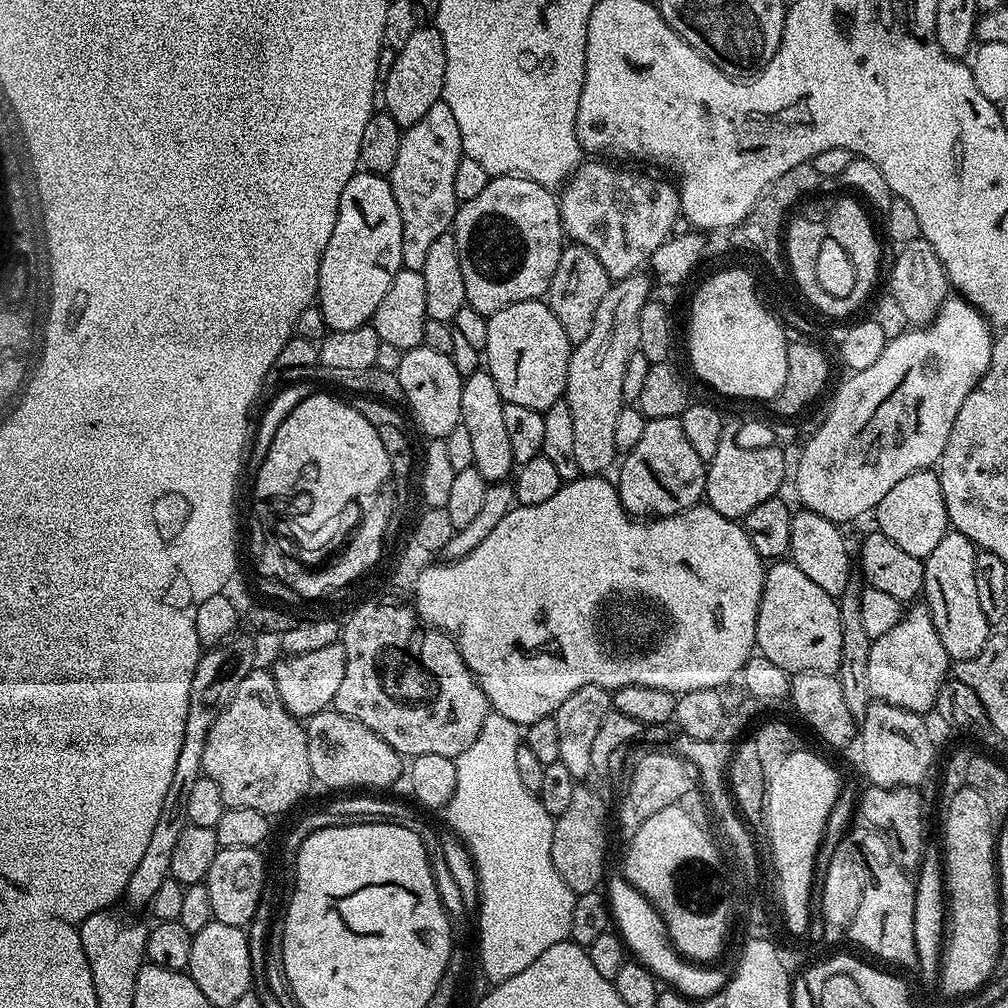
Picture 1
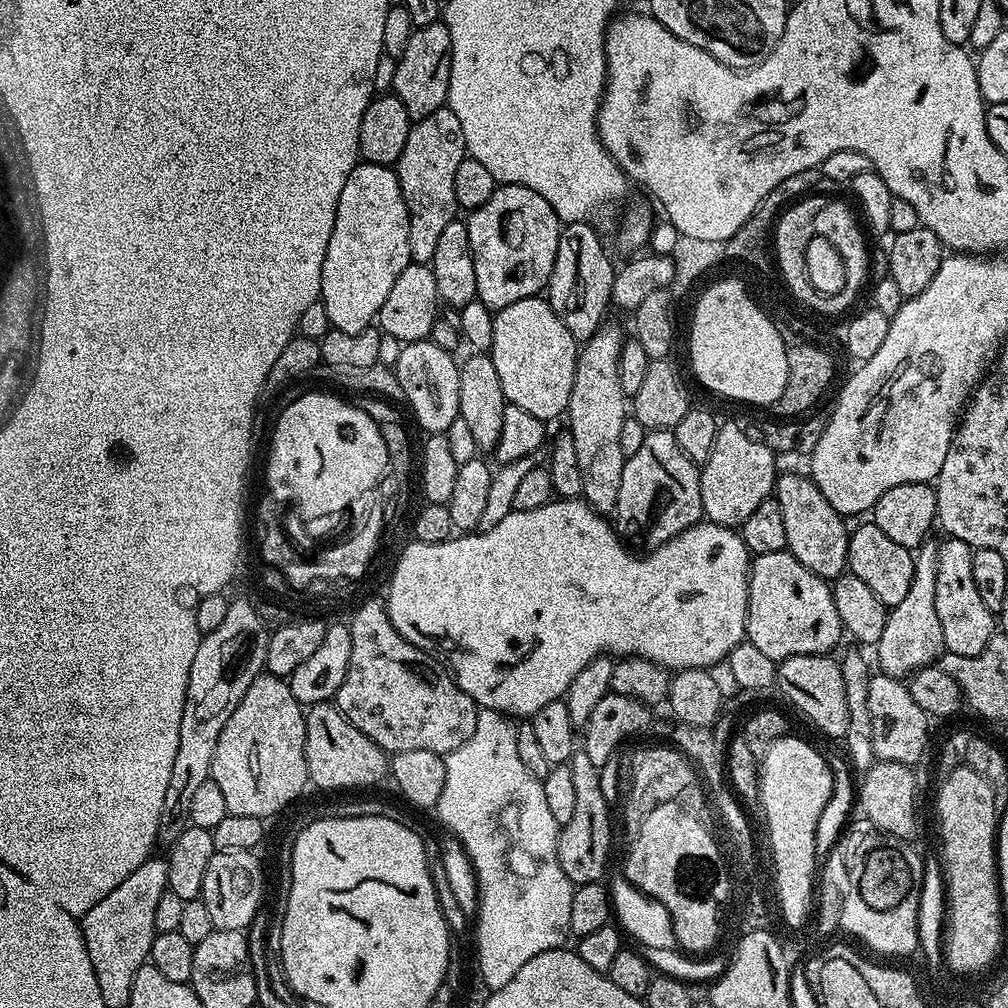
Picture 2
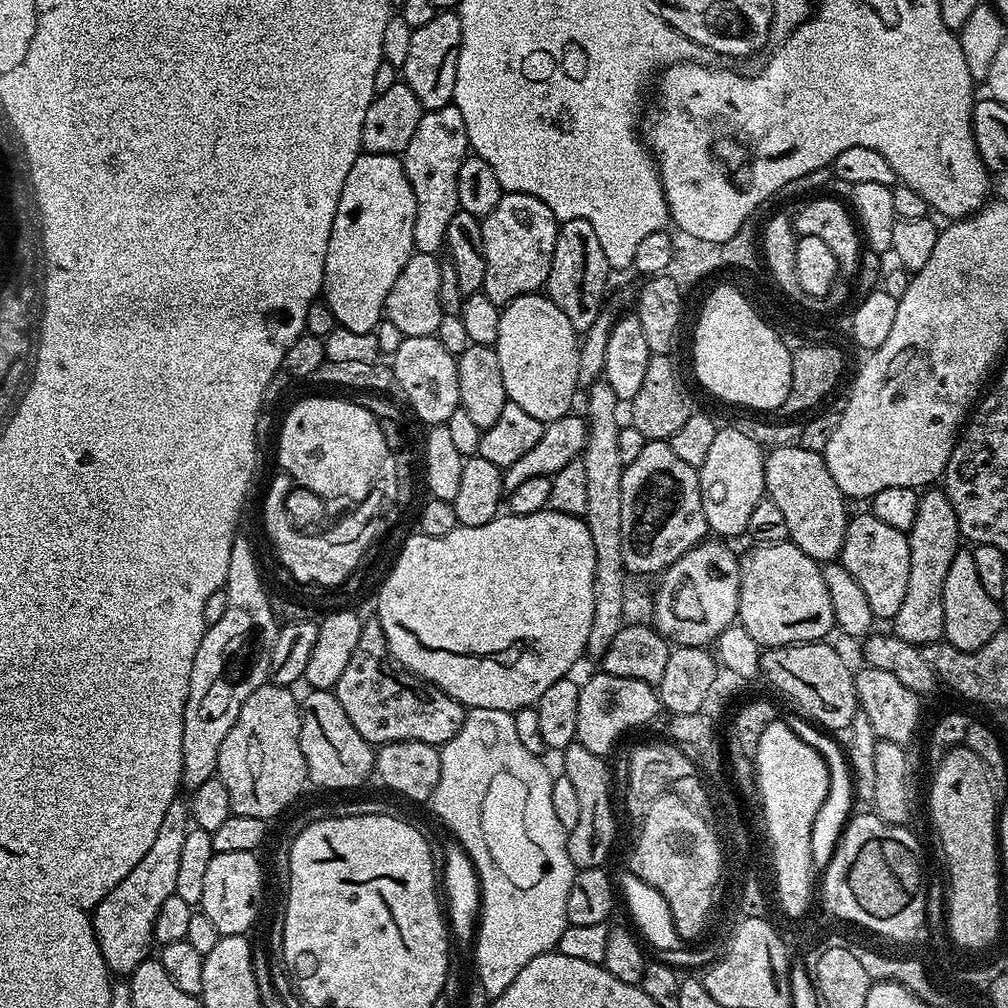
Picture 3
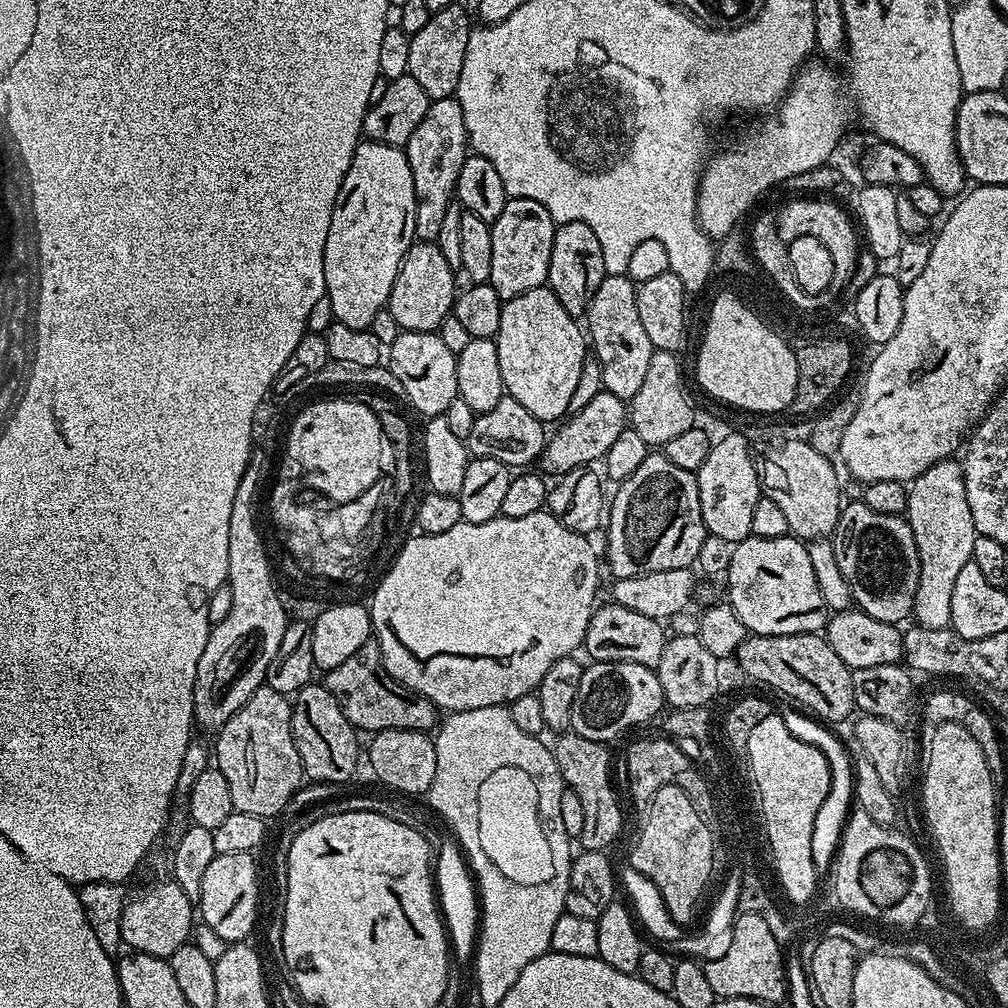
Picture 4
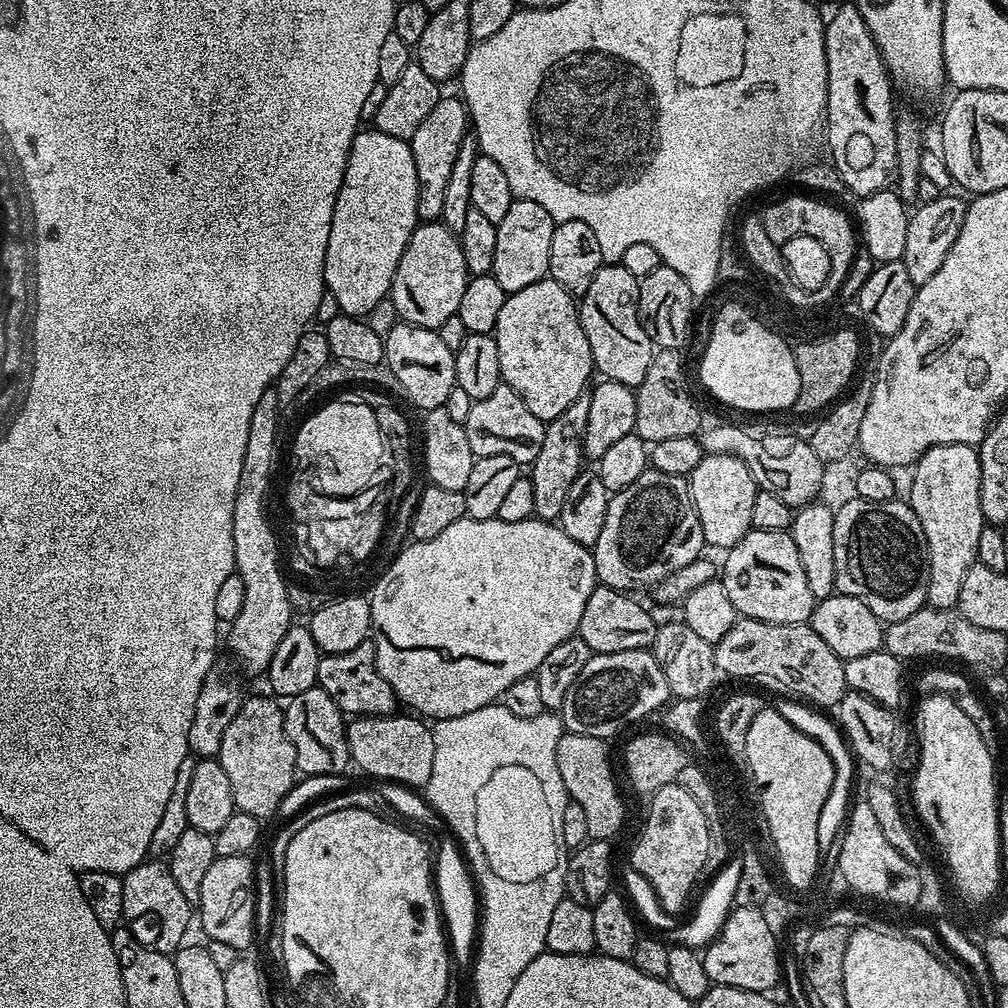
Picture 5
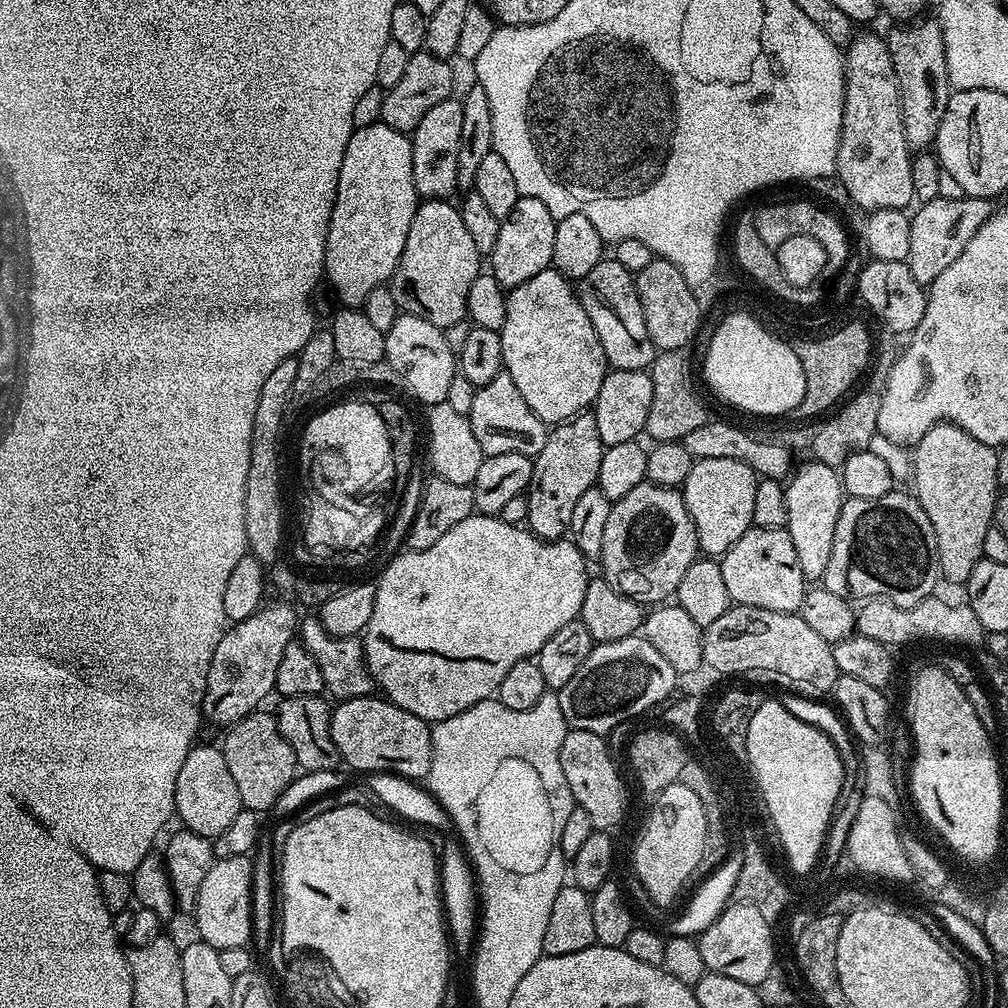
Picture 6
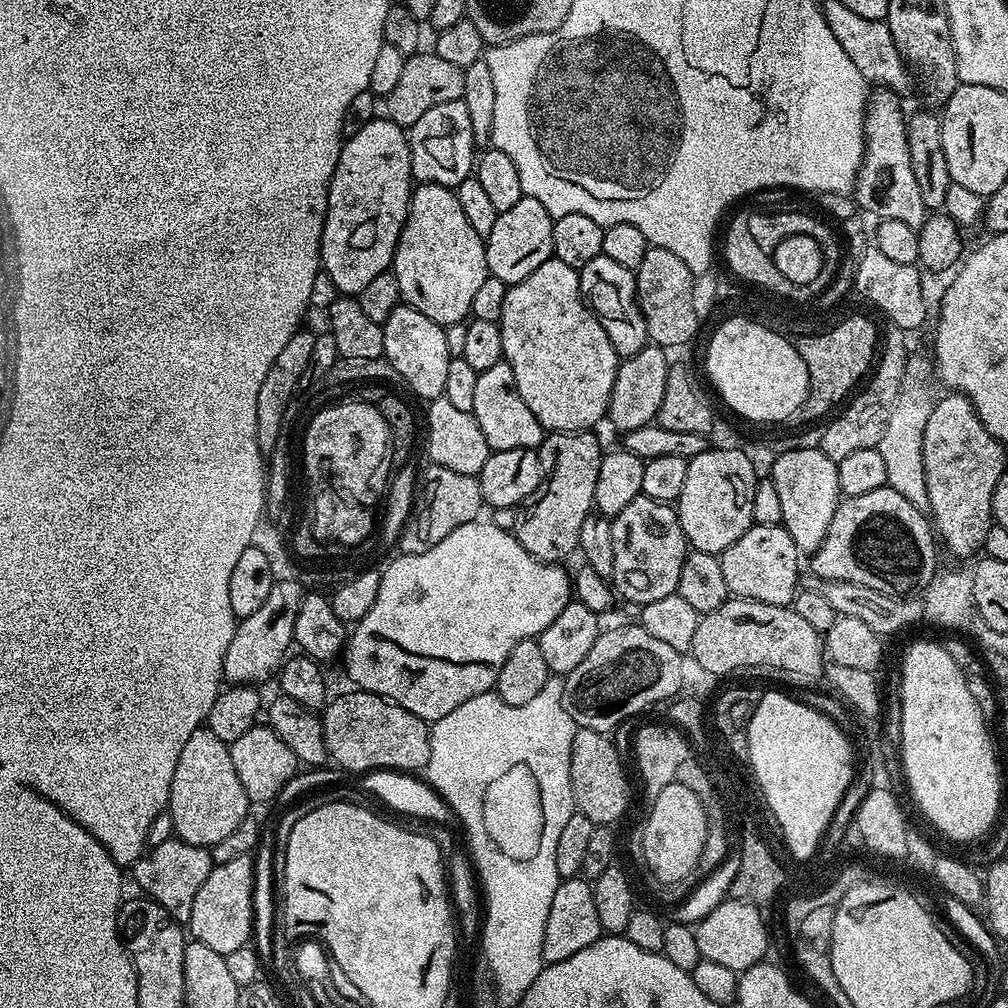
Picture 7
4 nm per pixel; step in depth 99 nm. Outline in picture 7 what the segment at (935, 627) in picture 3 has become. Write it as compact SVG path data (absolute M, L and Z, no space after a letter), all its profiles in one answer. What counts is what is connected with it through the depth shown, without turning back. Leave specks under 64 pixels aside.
M944 395L948 396L933 403L922 437L922 462L925 464L928 495L926 508L943 547L945 544L956 556L972 556L983 549L986 530L990 530L994 523L994 486L998 486L998 478L1002 478L1006 470L1006 448L993 438L986 426L982 426L974 406L966 397Z

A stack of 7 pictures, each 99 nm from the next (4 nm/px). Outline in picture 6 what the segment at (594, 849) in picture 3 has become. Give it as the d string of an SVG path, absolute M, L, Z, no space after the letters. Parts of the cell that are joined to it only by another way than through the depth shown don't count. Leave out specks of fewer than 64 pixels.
M571 729L566 738L562 738L560 761L562 774L570 786L570 794L575 807L590 814L593 829L612 830L612 827L624 816L628 808L628 792L624 789L624 780L620 777L620 768L608 749L607 739L590 730Z

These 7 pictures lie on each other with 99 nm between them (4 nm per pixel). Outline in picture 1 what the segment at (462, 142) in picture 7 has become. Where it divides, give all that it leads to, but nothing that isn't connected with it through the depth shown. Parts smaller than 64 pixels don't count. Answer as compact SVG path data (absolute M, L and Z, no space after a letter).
M438 103L430 106L414 126L403 129L398 146L398 159L394 161L394 170L389 172L386 179L392 187L394 202L398 202L398 214L402 214L402 265L403 267L423 272L426 266L426 254L430 245L442 234L450 231L458 201L454 194L454 174L458 170L460 157L464 155L462 146L462 134L458 134L458 121L454 119L454 113L450 106Z

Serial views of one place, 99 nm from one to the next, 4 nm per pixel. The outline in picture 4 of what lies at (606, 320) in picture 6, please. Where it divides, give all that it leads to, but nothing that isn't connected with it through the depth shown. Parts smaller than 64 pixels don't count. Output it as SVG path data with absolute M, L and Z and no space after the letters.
M605 275L598 290L594 290L594 298L586 313L586 336L590 341L591 355L595 356L602 370L604 391L625 402L631 402L642 387L654 351L650 337L642 326L642 317L638 315L636 290L637 285L627 275Z

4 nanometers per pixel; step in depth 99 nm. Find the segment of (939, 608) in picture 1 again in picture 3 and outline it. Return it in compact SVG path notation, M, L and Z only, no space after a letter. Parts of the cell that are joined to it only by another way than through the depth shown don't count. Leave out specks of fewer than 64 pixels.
M961 550L954 554L954 562L950 562L950 570L946 573L946 586L942 590L942 614L944 615L944 640L958 646L958 650L973 652L994 634L1005 627L1004 612L1001 601L990 598L986 589L978 579L978 569L974 567L971 551Z

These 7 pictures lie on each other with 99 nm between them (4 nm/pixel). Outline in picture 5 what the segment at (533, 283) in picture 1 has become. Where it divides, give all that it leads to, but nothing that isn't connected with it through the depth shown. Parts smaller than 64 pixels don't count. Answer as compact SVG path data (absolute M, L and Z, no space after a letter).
M513 199L502 222L496 226L498 243L494 245L494 266L490 275L502 286L505 294L523 290L548 276L550 266L550 238L554 238L556 224L538 206L538 202Z

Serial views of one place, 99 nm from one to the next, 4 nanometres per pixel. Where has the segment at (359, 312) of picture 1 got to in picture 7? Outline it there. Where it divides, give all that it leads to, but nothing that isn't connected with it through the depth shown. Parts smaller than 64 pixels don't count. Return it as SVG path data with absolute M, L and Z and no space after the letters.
M379 118L368 120L356 133L345 139L338 154L338 166L334 166L334 178L330 178L326 218L322 226L320 263L330 276L340 294L359 297L366 285L378 274L389 271L398 246L398 238L408 217L408 203L412 200L414 181L412 159L408 145L408 132L399 128L393 120Z

